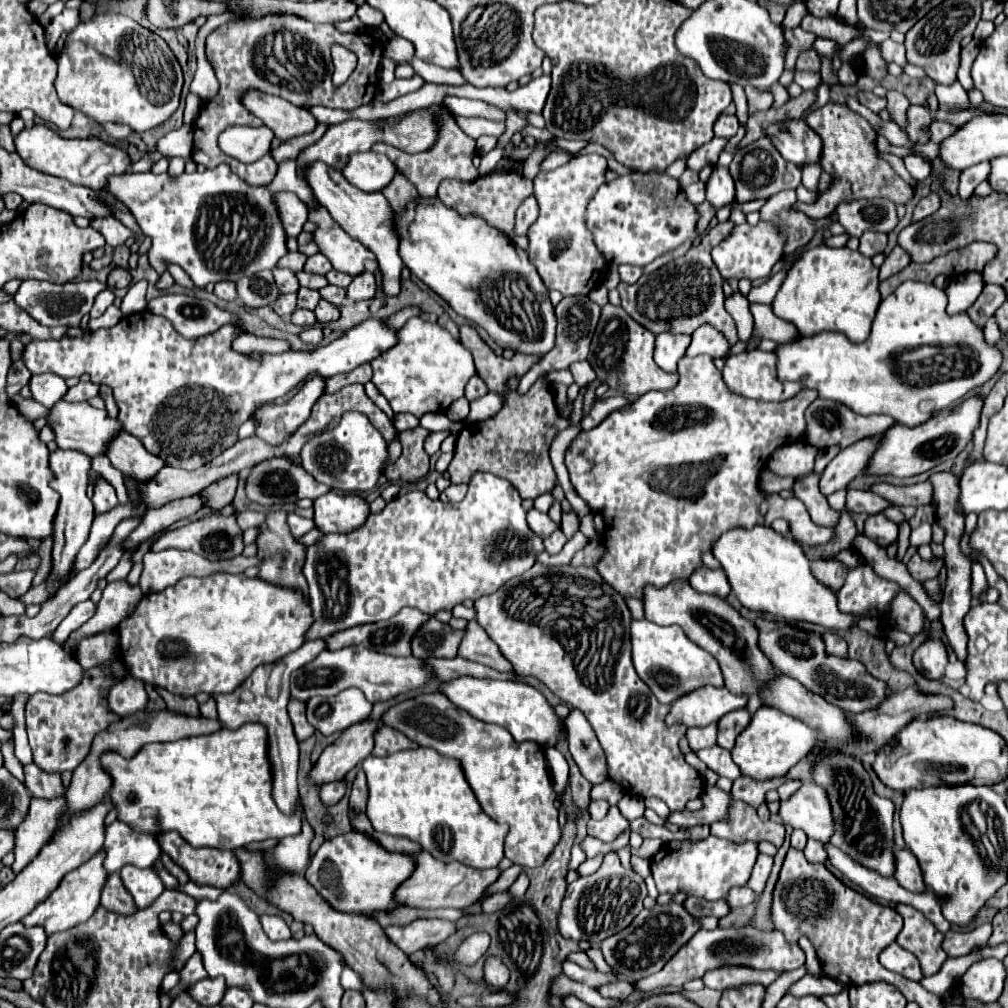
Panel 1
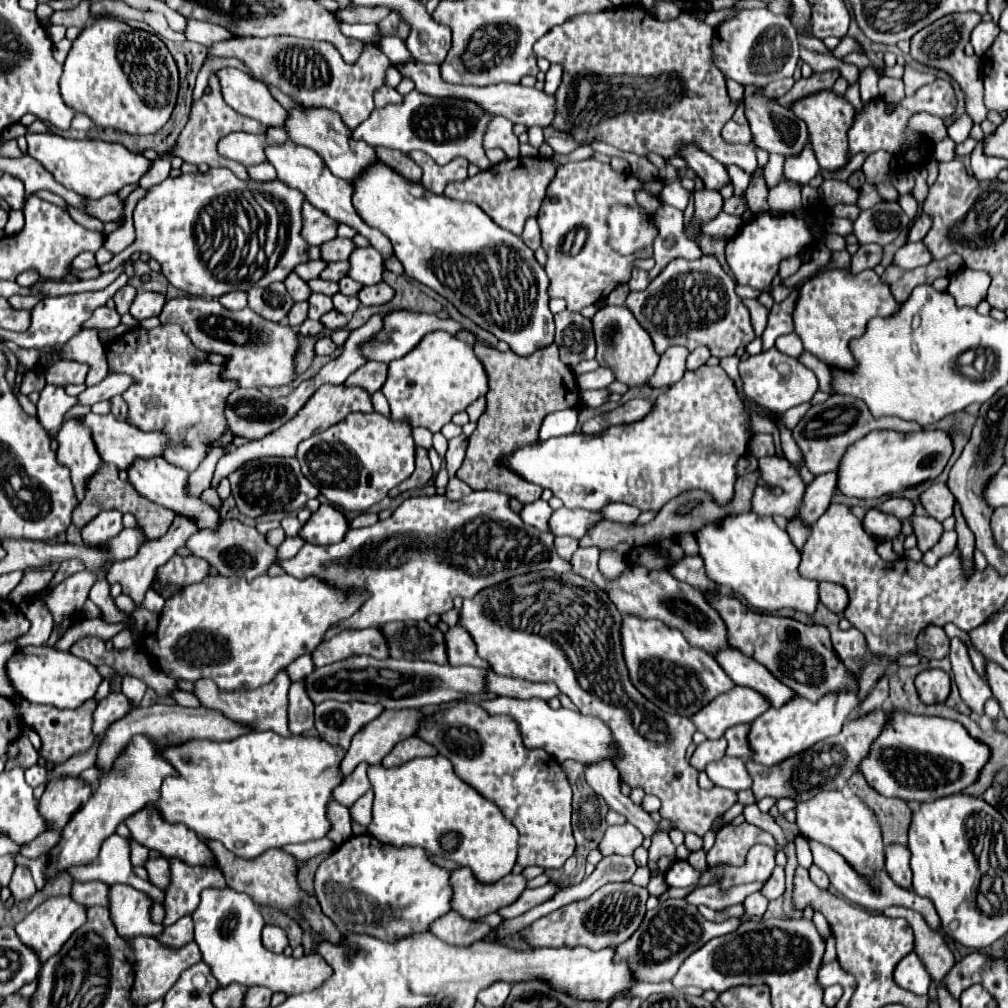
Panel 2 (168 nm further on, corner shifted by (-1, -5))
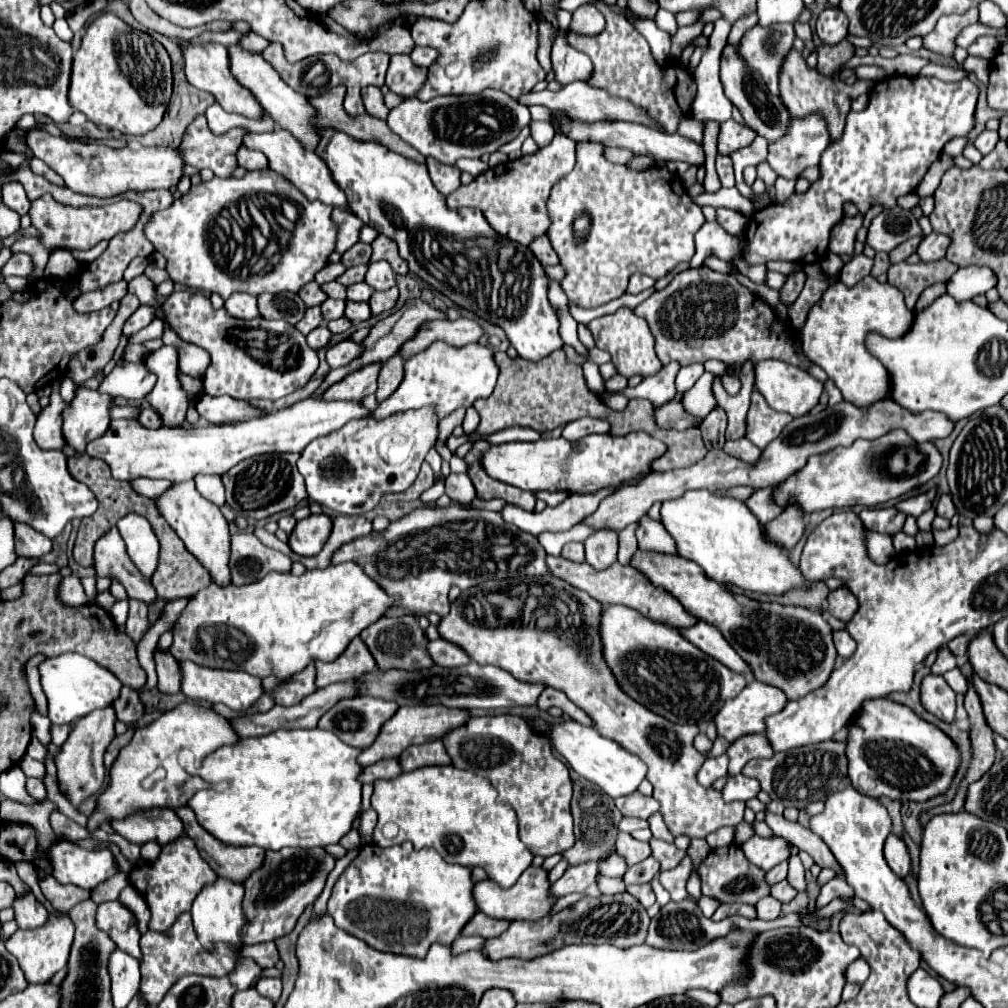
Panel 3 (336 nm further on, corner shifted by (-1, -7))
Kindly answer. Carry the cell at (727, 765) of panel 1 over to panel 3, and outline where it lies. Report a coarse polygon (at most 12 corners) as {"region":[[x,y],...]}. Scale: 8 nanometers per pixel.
{"region":[[727,775],[725,801],[747,801],[759,793],[757,779]]}

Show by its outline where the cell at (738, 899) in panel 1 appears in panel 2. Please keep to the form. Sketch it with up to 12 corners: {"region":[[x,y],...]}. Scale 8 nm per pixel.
{"region":[[761,893],[745,899],[747,915],[763,917],[769,901]]}

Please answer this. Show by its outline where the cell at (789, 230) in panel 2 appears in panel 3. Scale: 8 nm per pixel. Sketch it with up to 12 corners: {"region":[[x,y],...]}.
{"region":[[891,75],[743,259],[819,263],[843,203],[895,207],[973,127],[969,79]]}

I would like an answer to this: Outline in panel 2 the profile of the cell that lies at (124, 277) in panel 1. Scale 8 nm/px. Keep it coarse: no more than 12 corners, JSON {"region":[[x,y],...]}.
{"region":[[125,285],[115,293],[115,309],[125,315],[137,291]]}

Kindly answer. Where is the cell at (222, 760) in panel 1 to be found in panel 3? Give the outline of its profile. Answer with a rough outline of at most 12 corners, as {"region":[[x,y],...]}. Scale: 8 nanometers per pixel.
{"region":[[279,729],[203,759],[189,801],[233,847],[339,843],[359,749]]}

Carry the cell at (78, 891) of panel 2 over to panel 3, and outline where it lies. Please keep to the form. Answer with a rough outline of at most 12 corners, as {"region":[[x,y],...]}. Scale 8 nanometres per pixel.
{"region":[[51,875],[39,879],[45,899],[69,911],[91,891],[61,885]]}

